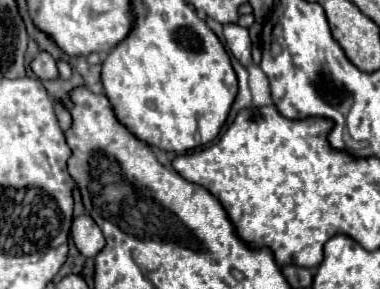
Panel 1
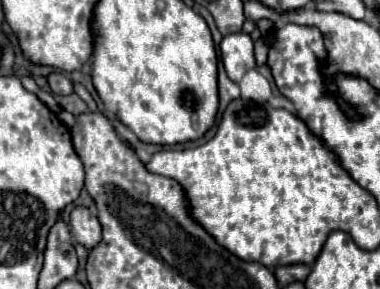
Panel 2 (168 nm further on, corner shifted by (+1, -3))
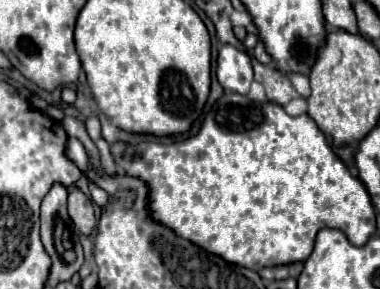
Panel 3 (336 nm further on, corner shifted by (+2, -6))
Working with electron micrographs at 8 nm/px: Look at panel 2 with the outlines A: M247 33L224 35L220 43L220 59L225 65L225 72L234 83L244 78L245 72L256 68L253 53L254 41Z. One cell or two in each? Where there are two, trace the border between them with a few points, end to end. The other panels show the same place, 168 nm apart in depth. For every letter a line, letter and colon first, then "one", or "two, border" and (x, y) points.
A: one

